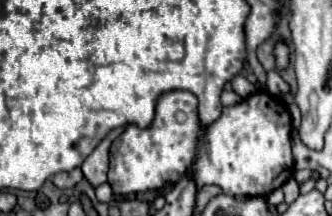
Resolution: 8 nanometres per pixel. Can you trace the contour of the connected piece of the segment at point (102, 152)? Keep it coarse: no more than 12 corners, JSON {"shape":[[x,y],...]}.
{"shape":[[125,129],[112,130],[83,161],[85,179],[99,187],[107,181],[109,147]]}

